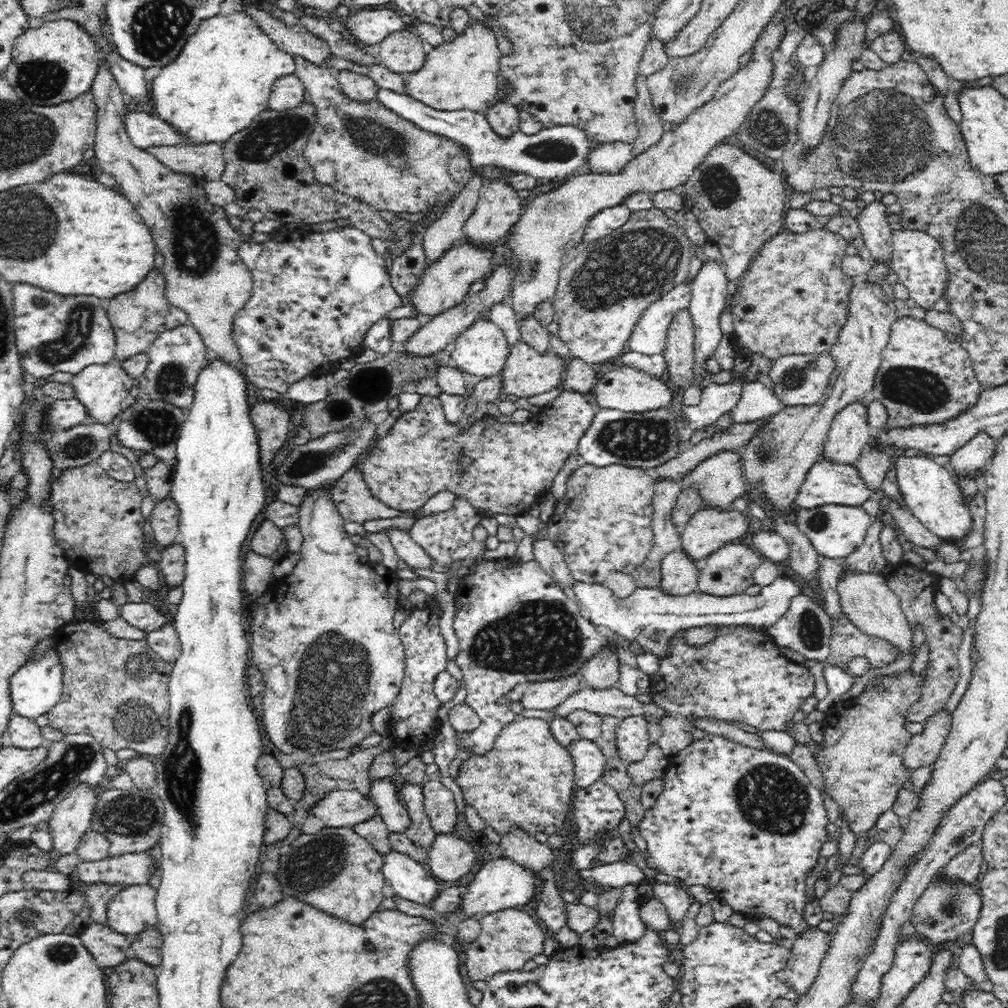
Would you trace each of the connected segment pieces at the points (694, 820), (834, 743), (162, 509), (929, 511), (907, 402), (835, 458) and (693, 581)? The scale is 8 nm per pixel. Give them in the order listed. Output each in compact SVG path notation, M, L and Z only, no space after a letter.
M708 734L703 740L693 741L686 746L684 750L678 751L675 755L668 757L669 764L666 772L663 774L664 791L650 810L645 810L644 816L638 824L640 834L647 844L647 852L642 857L641 864L645 870L655 871L657 874L668 874L675 876L686 885L702 884L706 888L712 888L718 892L716 896L731 906L739 913L746 913L751 916L770 916L782 924L792 926L796 932L802 932L808 928L808 924L802 918L804 906L809 906L807 901L807 892L809 888L806 884L807 874L814 868L819 867L818 858L822 844L828 838L826 825L829 823L829 815L822 794L818 791L810 779L792 759L782 754L774 753L772 750L760 750L758 748L744 746L742 743L736 743L734 740L726 739L726 736Z
M904 670L894 676L876 676L864 688L864 692L854 700L853 708L848 708L838 722L832 726L824 726L824 750L818 754L818 769L824 775L824 787L835 802L844 810L850 830L857 834L865 833L875 826L880 814L891 810L896 798L902 790L902 784L910 780L911 769L905 766L903 754L911 742L913 735L905 730L906 711L922 697L923 675L912 674L912 670Z
M170 496L155 504L149 518L154 540L160 546L170 546L176 543L179 531L179 508Z
M900 456L895 466L897 486L906 507L932 534L952 543L969 535L973 530L973 516L949 468L922 456Z
M906 316L900 317L899 320L896 320L891 327L890 340L884 347L884 350L882 350L881 355L882 360L880 360L880 366L873 384L873 395L878 402L881 402L887 408L887 427L930 426L930 424L934 423L948 422L950 418L954 418L958 416L958 414L962 414L962 412L967 410L968 407L974 406L974 404L978 402L978 394L980 394L984 389L982 383L979 383L978 379L975 377L973 364L968 351L961 345L961 343L958 343L957 341L948 341L944 331L930 326L930 324L927 324L924 319L916 320L916 318Z
M852 402L838 411L823 446L830 462L855 466L861 453L872 443L874 431L867 421L867 406Z
M676 549L662 559L659 587L666 594L684 596L695 592L698 579L698 562L692 560L683 549Z

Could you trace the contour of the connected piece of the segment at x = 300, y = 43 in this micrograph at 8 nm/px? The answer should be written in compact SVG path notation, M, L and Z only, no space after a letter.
M252 4L242 5L242 11L257 21L257 25L280 50L292 56L304 57L315 65L328 66L328 58L332 54L324 38L312 34L303 25L289 26Z

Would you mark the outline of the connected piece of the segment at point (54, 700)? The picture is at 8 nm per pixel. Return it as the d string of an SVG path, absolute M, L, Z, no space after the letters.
M48 646L42 655L36 656L32 662L22 666L11 678L11 697L14 714L35 719L43 715L53 707L58 705L62 697L64 686L64 671L62 662L56 647Z

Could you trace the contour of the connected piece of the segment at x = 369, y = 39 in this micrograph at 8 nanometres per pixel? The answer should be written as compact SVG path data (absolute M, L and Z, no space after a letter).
M362 8L352 11L341 19L351 36L361 44L370 45L382 42L388 34L401 32L407 26L404 18L391 9Z

